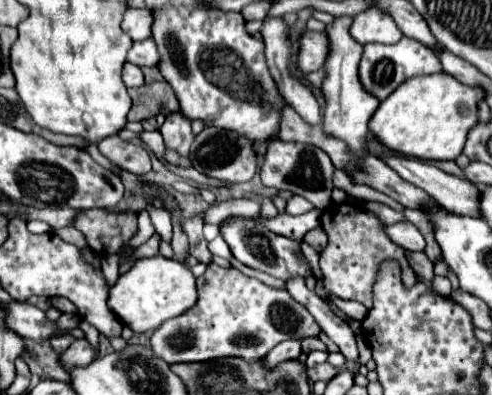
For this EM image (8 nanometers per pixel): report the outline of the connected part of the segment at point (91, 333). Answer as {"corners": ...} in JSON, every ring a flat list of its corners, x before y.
{"corners":[[81,321,79,326,78,326,84,333,85,333,85,338,91,343,91,345,96,349,96,358,99,357,99,332,98,330,90,325,86,321]]}

